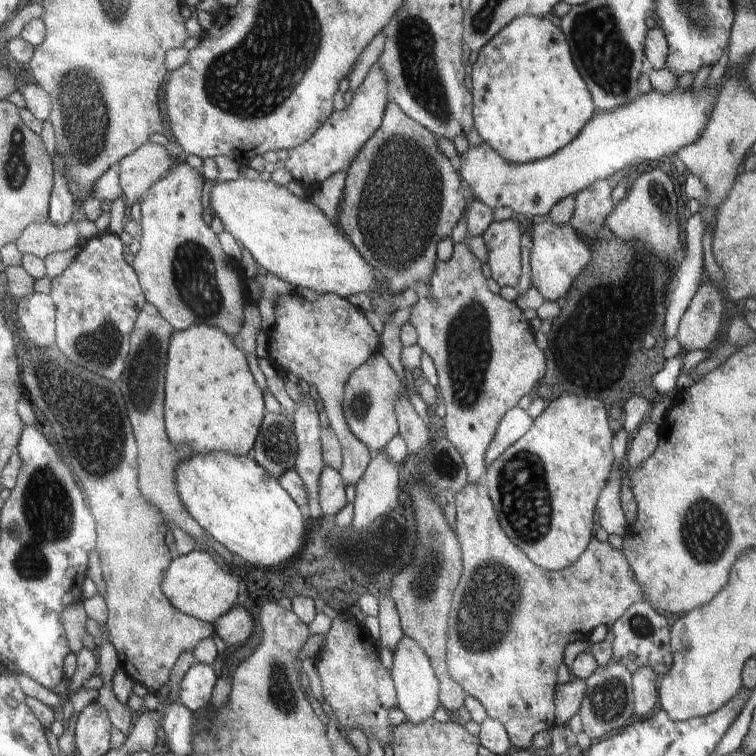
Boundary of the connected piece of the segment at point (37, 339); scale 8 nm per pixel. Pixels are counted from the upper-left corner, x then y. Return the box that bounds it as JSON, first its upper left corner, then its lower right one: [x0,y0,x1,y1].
[15,293,57,348]

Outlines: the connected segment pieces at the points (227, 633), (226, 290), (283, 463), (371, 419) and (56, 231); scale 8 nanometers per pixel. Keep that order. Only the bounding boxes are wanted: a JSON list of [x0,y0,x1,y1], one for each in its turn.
[[214,604,255,653],[132,159,247,337],[251,411,299,480],[344,352,406,454],[15,221,101,259]]

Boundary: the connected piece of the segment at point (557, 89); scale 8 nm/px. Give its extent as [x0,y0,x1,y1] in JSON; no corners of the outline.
[470,15,597,164]

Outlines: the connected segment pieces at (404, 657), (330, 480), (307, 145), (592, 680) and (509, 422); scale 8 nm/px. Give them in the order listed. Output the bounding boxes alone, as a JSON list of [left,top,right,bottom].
[[391,635,442,724],[320,466,347,518],[282,63,389,191],[578,657,635,741],[484,407,532,466]]

